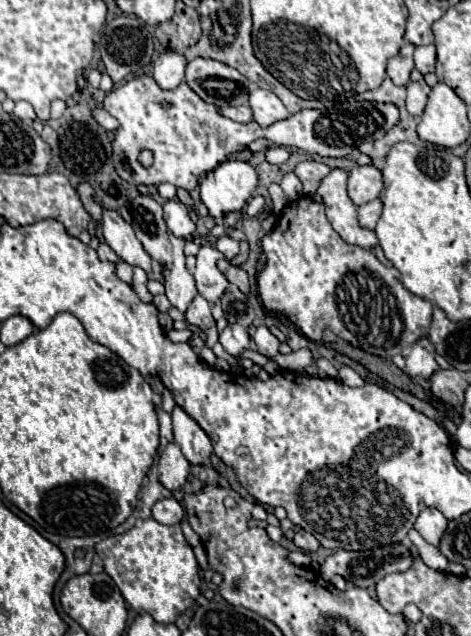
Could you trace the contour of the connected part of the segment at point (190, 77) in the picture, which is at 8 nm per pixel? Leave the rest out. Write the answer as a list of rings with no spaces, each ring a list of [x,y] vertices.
[[[201,57],[189,61],[189,63],[187,63],[187,69],[185,69],[185,83],[187,83],[203,101],[215,103],[215,105],[219,105],[219,107],[225,107],[225,105],[231,105],[231,103],[223,101],[221,97],[211,97],[211,95],[207,95],[207,91],[201,87],[201,81],[203,81],[203,79],[209,79],[209,77],[219,77],[219,79],[235,81],[235,83],[241,85],[241,89],[243,89],[243,93],[241,93],[243,99],[245,99],[245,95],[247,95],[249,89],[251,89],[251,83],[249,83],[237,69],[233,69],[233,67],[225,65],[225,63],[219,63],[219,61],[213,61],[213,59],[201,59]]]

